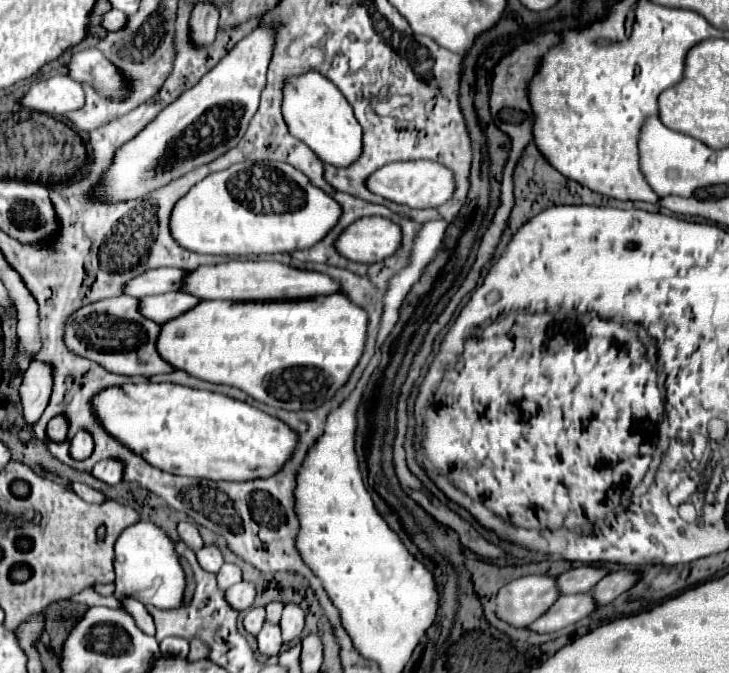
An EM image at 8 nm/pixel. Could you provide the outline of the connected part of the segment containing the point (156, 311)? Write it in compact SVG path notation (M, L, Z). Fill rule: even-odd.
M164 293L164 295L154 295L154 297L144 297L140 299L140 311L144 311L144 315L148 315L148 319L156 319L156 323L168 323L180 315L184 315L184 311L194 309L202 299L198 299L196 295L190 293Z

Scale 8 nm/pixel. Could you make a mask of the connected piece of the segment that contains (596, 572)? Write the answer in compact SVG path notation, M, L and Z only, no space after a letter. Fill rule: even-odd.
M580 565L580 567L572 567L570 571L562 573L558 577L558 587L562 595L570 595L570 593L588 593L600 579L604 579L608 575L608 567L602 565Z

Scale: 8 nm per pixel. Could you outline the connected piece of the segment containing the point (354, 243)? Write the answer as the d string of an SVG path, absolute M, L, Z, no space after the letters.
M364 217L352 223L336 241L340 255L350 261L378 263L394 255L402 245L402 229L384 217Z

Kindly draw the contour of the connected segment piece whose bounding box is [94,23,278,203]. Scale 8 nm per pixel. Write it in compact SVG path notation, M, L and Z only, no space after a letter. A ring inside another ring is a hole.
M276 23L258 25L192 89L180 95L176 103L168 105L144 131L140 131L140 135L120 147L102 187L98 187L94 195L112 203L136 199L232 149L242 139L258 109L260 93L266 85L266 71L276 45L276 29Z

